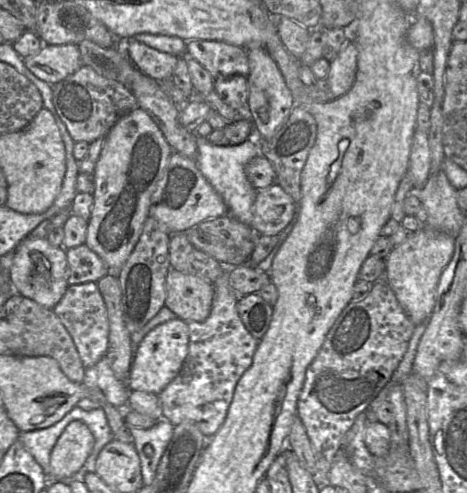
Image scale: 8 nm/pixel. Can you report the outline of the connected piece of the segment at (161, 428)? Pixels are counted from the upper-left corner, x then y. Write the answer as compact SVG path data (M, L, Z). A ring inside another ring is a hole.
M164 418L159 419L151 428L142 429L136 426L128 426L131 435L134 438L134 446L137 453L143 452L143 447L150 444L153 447L154 454L152 457L145 455L148 463L151 463L150 470L156 468L153 474L156 474L159 462L165 452L173 434L174 425Z

